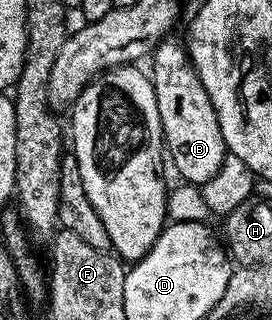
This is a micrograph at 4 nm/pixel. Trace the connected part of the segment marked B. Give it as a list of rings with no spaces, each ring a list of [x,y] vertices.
[[[168,44],[157,45],[150,57],[150,76],[154,95],[158,99],[164,147],[167,156],[172,156],[173,167],[184,176],[181,178],[201,187],[214,178],[223,165],[226,150],[222,127],[210,103],[210,95],[206,95],[206,87],[202,87],[202,79],[198,79],[196,68],[192,66],[192,60],[188,57],[187,48],[183,44]]]

